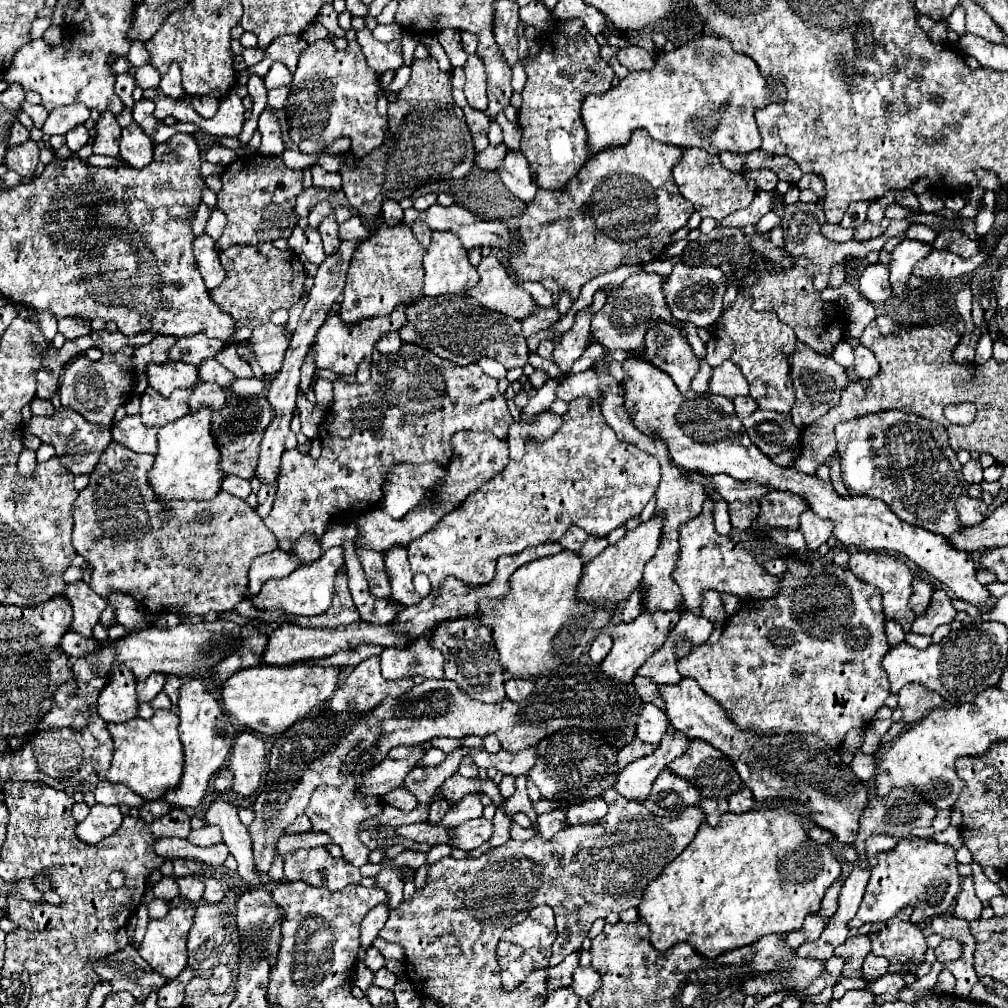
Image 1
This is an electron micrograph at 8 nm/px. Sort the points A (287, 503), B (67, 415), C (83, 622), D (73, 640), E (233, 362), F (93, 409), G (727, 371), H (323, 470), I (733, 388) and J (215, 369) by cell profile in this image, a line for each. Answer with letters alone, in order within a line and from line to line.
A H
B
C
D
E
F
G I
J

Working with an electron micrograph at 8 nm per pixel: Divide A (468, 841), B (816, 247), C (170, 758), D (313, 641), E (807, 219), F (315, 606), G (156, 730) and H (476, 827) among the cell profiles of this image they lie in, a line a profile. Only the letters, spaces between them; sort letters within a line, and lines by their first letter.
A H
B E
C G
D
F

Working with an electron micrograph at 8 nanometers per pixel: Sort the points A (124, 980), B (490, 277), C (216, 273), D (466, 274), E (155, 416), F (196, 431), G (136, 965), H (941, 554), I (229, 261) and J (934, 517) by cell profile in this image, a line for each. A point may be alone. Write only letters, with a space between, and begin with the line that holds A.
A G
B
C
D
E
F
H
I
J

